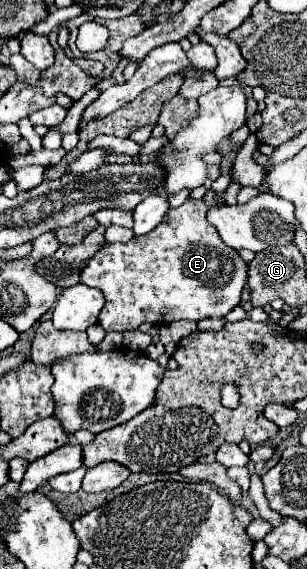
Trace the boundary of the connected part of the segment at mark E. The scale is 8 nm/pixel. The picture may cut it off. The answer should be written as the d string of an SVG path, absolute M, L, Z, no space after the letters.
M188 197L178 209L170 209L164 221L148 235L134 237L128 243L104 245L80 273L80 283L98 287L104 295L104 309L98 315L98 323L106 331L130 331L142 323L172 323L180 319L200 321L206 317L224 317L236 305L240 305L240 293L246 285L246 261L236 249L224 245L216 235L216 229L206 221L208 205L204 199Z

